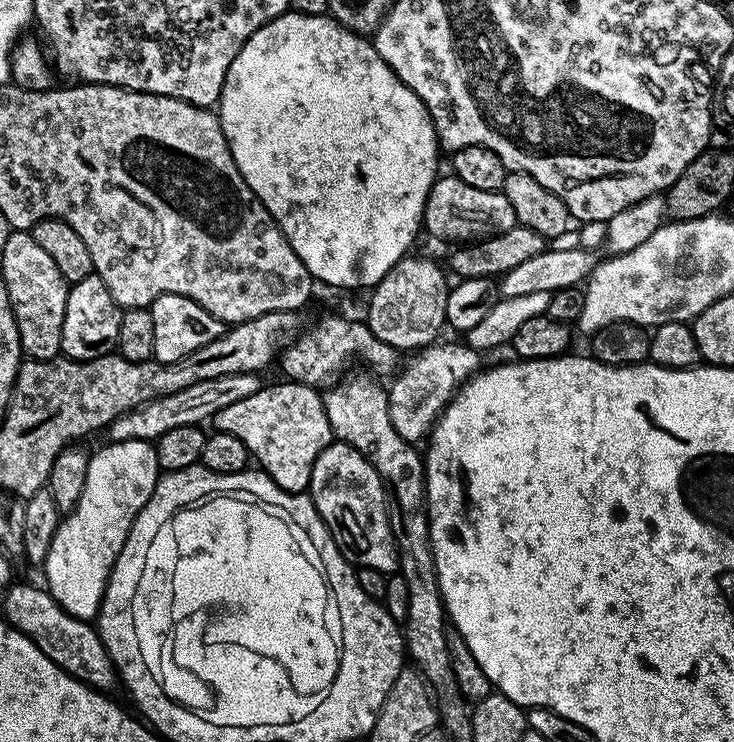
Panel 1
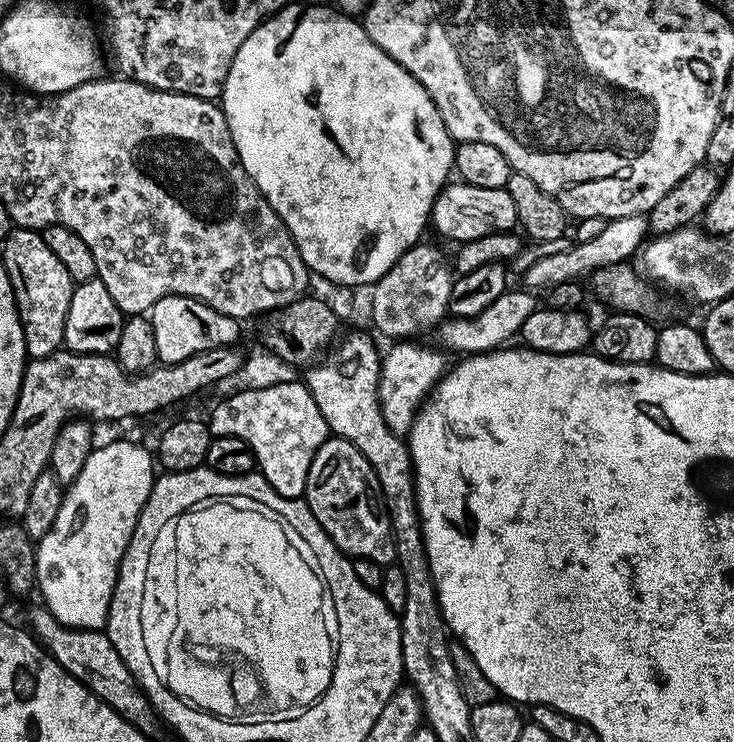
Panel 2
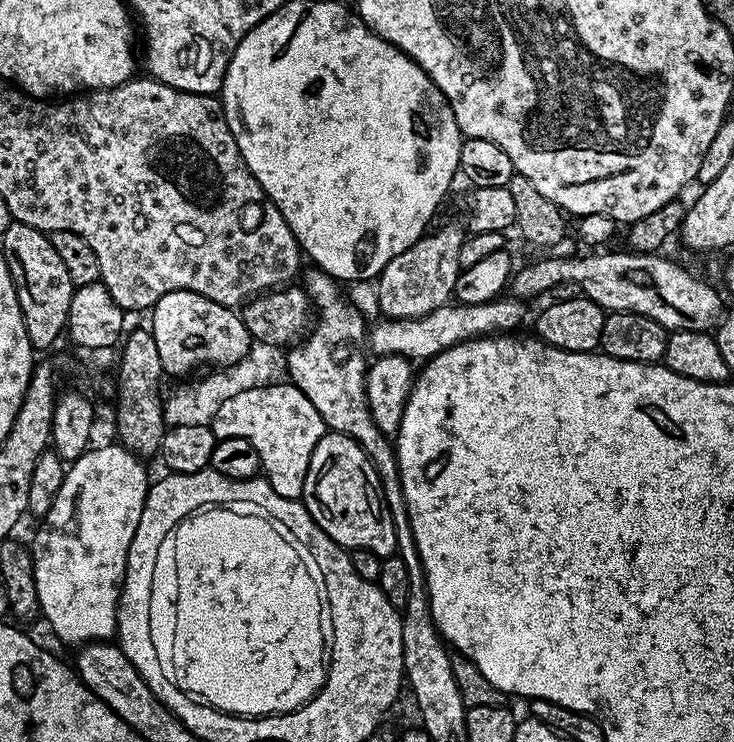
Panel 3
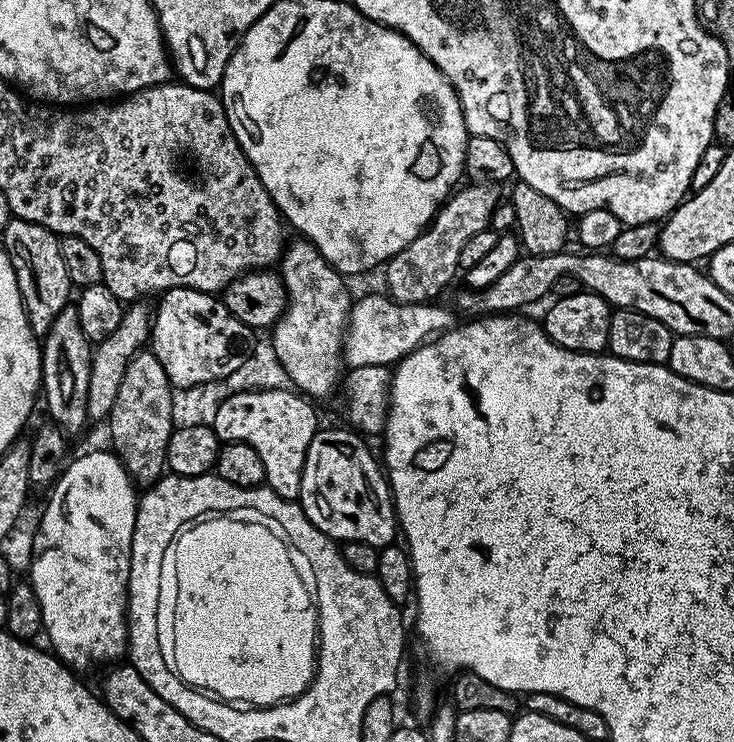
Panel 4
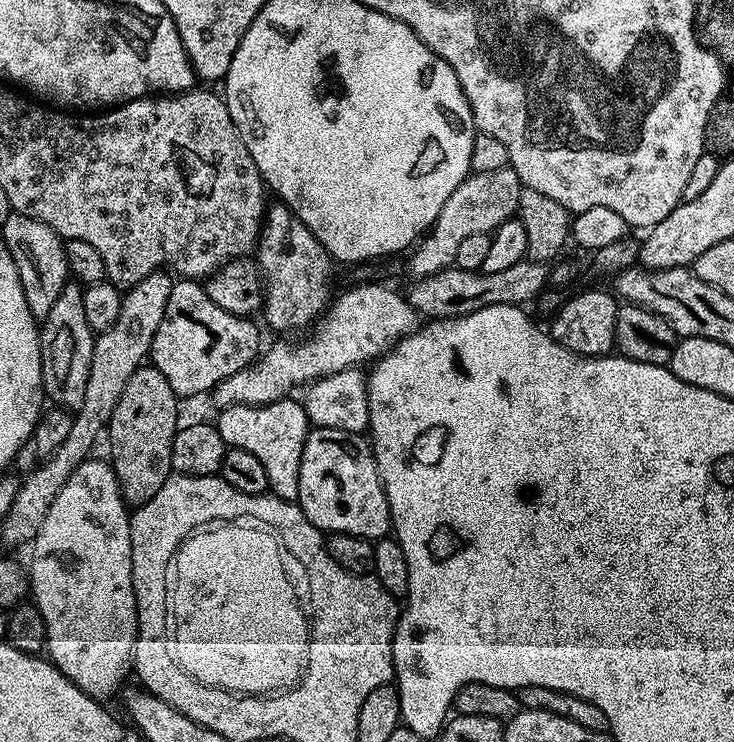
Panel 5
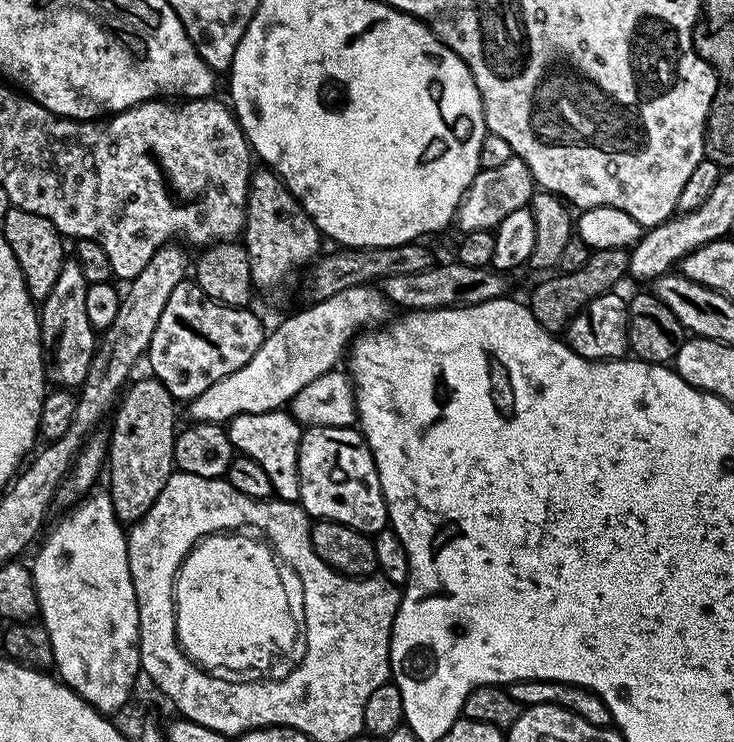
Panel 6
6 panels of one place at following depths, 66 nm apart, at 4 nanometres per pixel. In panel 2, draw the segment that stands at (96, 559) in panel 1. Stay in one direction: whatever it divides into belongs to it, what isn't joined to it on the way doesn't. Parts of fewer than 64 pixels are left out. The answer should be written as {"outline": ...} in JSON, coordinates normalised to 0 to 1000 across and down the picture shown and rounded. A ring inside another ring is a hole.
{"outline":[[[158,593],[138,604],[136,600],[127,602],[106,644],[101,644],[101,650],[86,659],[83,682],[74,706],[60,724],[48,729],[52,803],[60,807],[56,809],[59,818],[65,819],[68,827],[84,838],[84,844],[136,849],[147,840],[150,806],[161,784],[163,759],[172,747],[172,736],[177,736],[183,709],[193,693],[193,682],[199,682],[199,671],[204,671],[210,651],[210,615],[203,605],[202,609],[180,593]]]}

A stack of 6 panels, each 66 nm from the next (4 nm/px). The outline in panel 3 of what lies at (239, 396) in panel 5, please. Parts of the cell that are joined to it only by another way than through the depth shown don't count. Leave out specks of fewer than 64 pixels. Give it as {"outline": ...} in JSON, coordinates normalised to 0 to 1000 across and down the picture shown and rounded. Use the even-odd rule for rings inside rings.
{"outline":[[[683,396],[668,407],[624,410],[612,407],[586,418],[586,423],[569,429],[518,429],[512,438],[499,447],[499,464],[512,480],[552,480],[563,488],[582,488],[620,464],[636,458],[653,458],[655,453],[692,450],[714,431],[715,406]],[[508,469],[508,470],[507,470]],[[572,485],[572,487],[571,487]]]}

